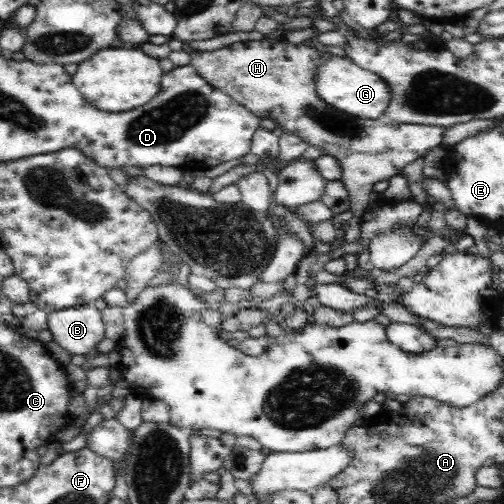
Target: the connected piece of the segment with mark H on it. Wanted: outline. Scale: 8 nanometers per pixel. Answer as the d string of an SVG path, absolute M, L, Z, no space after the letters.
M263 38L234 42L218 50L190 50L187 54L191 65L208 84L245 106L260 121L268 119L275 122L283 134L297 136L308 146L321 150L322 155L331 156L336 160L340 169L339 179L344 183L349 196L349 211L352 216L362 218L366 214L374 196L371 191L374 184L398 175L406 164L424 157L430 148L441 146L441 132L444 128L423 124L398 124L394 121L384 121L384 118L378 120L360 118L326 103L316 89L318 84L316 70L324 66L328 60L334 59L335 55L328 50L319 50L315 46L310 46L306 41L296 45L285 39Z

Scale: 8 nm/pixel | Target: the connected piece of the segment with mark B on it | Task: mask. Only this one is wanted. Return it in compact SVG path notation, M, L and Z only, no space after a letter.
M93 303L56 310L48 314L52 340L71 356L88 354L105 338L105 325Z

